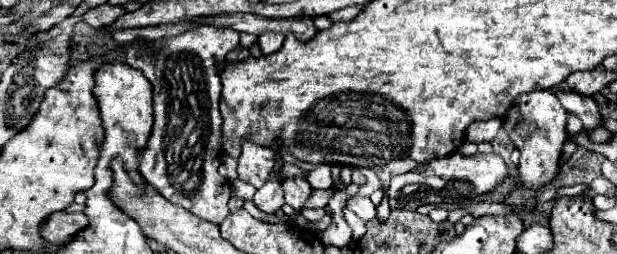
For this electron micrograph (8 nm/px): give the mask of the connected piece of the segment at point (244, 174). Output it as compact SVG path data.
M246 140L238 158L238 178L254 186L262 186L274 168L274 152L266 146Z

